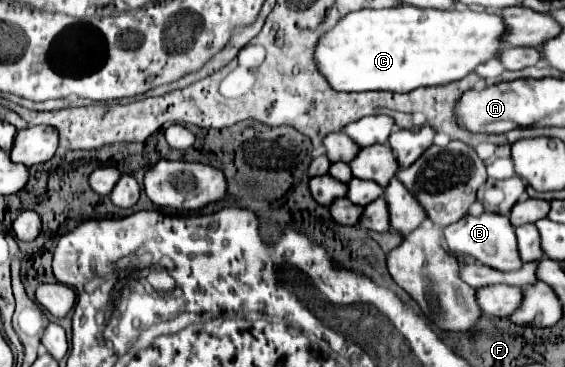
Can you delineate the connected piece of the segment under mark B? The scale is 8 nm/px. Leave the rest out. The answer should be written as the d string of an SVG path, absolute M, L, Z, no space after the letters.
M480 201L474 202L467 214L456 224L444 228L444 238L448 242L450 252L454 254L468 254L474 256L478 262L496 268L496 270L518 270L522 260L516 246L514 226L510 224L510 218L504 214L488 212Z

